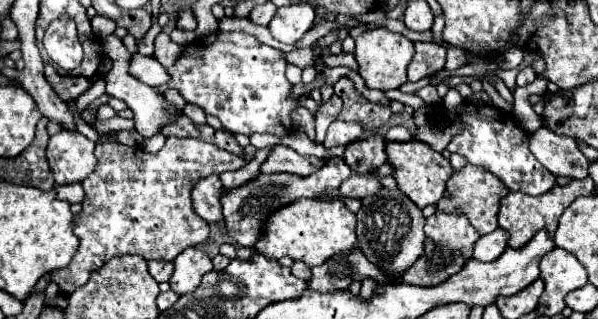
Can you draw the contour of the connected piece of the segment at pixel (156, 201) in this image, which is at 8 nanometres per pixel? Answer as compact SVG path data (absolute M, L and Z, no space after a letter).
M168 137L166 145L154 155L142 147L126 147L112 139L98 143L94 149L98 163L82 181L82 211L74 215L74 235L80 245L66 269L50 273L52 281L58 283L64 295L70 295L88 281L92 271L118 253L140 255L146 261L174 261L186 247L206 241L210 227L196 215L190 199L196 179L240 169L254 153L254 145L244 149L244 157L236 157L216 149L216 145L180 137Z

